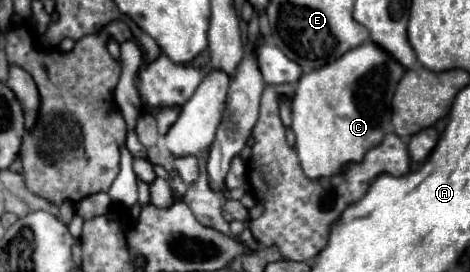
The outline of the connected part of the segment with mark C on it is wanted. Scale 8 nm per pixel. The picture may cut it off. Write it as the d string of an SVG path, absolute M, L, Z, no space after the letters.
M366 43L344 53L340 59L308 75L302 75L302 79L298 81L298 89L292 97L292 131L296 135L296 153L302 163L302 171L308 179L316 181L322 177L344 173L350 163L360 163L372 147L380 145L382 139L392 133L392 97L404 71L406 69L378 45Z

